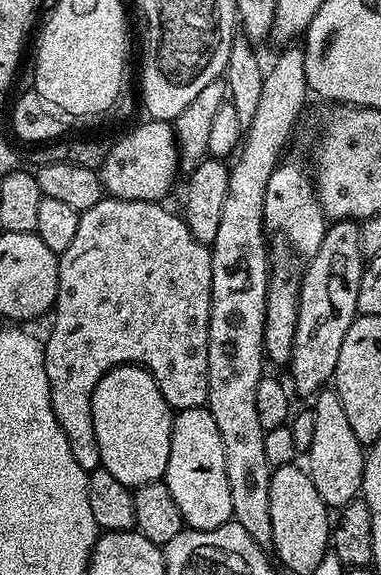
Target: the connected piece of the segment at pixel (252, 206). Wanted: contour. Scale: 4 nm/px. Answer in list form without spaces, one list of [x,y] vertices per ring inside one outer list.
[[[291,44],[275,58],[272,66],[266,67],[261,84],[261,101],[257,104],[257,112],[251,122],[246,123],[245,133],[241,143],[241,149],[237,157],[230,163],[229,169],[229,189],[225,191],[225,204],[221,208],[221,224],[217,227],[217,240],[209,247],[211,252],[211,307],[209,308],[209,392],[207,393],[207,409],[211,411],[213,420],[217,420],[217,432],[221,432],[221,440],[225,448],[225,472],[229,476],[229,500],[233,500],[233,512],[231,513],[233,521],[241,524],[249,536],[259,546],[264,548],[271,546],[273,540],[273,519],[269,516],[269,484],[271,483],[272,467],[269,460],[265,460],[265,431],[261,428],[261,423],[257,421],[257,384],[265,377],[265,355],[263,352],[263,333],[265,332],[265,304],[267,303],[267,276],[269,273],[269,257],[267,258],[268,235],[263,229],[263,217],[265,216],[265,188],[269,184],[269,176],[279,166],[283,149],[287,146],[287,141],[291,138],[291,133],[295,130],[295,121],[303,114],[303,105],[309,99],[307,81],[305,80],[305,60],[303,59],[303,47],[299,44]]]

